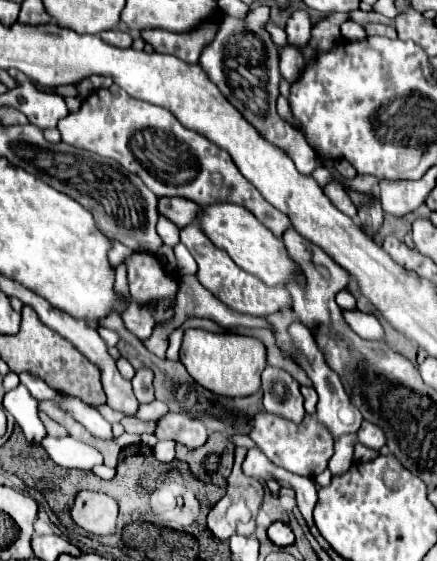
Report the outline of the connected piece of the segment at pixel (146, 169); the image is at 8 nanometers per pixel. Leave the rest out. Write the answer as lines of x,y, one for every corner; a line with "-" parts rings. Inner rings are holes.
112,84
106,90
92,92
86,100
82,100
82,106
78,112
70,112
66,118
62,118
58,122
58,130
62,134
62,142
88,150
88,152
94,152
104,158
114,158
122,168
130,170
132,174
138,174
138,178
142,178
142,182
158,198
180,196
180,198
192,200
200,206
214,204
214,202
240,204
240,206
248,208
278,238
282,238
282,230
292,228
290,218
284,212
280,212
278,208
274,208
270,202
266,202
262,198
262,194
250,182
246,182
246,178
242,178
242,174
238,174
238,168
234,166
234,162
230,162
230,154
226,154
226,150
214,146
214,142
210,142
208,138
202,138
202,134
194,134
194,130
186,130
178,122
178,118
174,118
174,114
170,114
170,110
162,110
162,106
154,106
154,104
146,104
142,100
130,98
130,94
126,94
120,86
-
212,174
220,174
222,184
216,184
212,180

